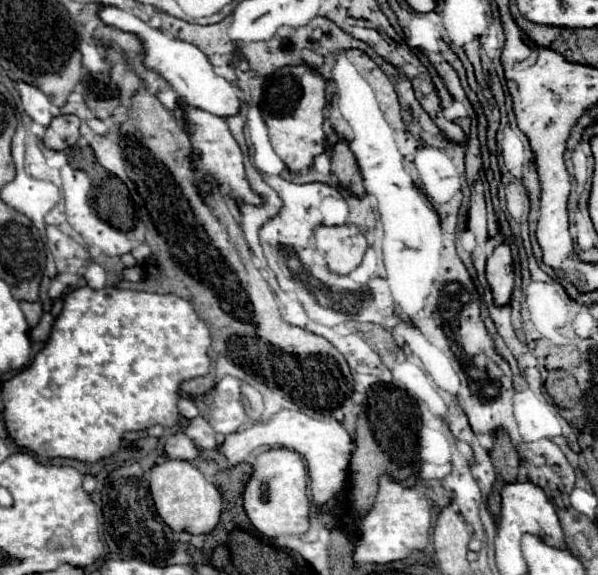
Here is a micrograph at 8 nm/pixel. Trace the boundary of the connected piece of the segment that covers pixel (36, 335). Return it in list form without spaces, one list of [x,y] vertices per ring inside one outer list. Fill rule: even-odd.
[[[44,313],[38,327],[34,327],[30,331],[30,339],[32,341],[48,341],[50,337],[50,329],[52,329],[52,323],[54,323],[54,317],[50,313]]]

